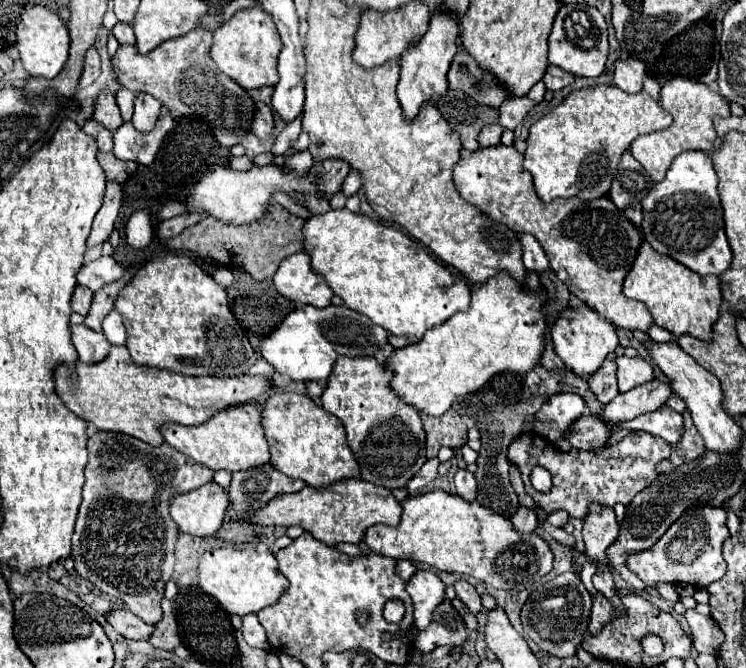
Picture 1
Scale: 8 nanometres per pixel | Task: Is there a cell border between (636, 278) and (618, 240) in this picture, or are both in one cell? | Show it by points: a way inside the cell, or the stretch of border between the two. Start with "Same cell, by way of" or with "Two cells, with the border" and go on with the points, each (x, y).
Two cells, with the border (644, 240), (641, 248), (638, 250), (637, 258), (634, 258), (632, 269), (625, 277), (622, 290), (629, 299), (640, 301), (647, 306), (654, 324)

